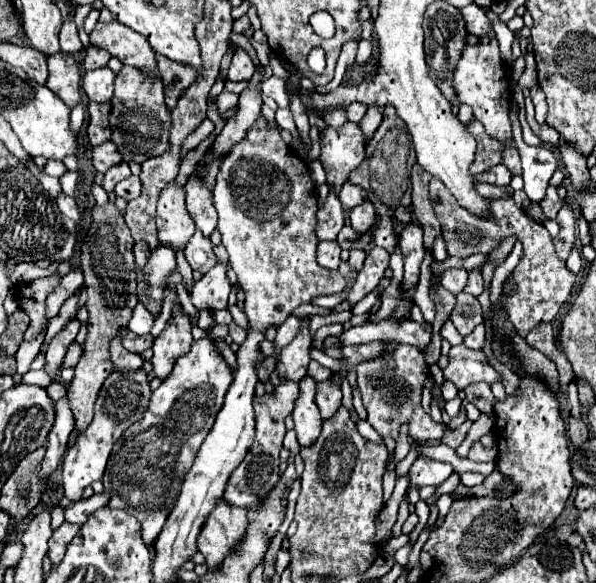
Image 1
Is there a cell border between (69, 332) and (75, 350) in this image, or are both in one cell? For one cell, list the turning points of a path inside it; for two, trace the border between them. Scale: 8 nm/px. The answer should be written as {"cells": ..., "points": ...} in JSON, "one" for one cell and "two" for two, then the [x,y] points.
{"cells":"two","points":[[63,368],[62,361],[64,360],[64,355],[66,355],[68,347],[75,341]]}

